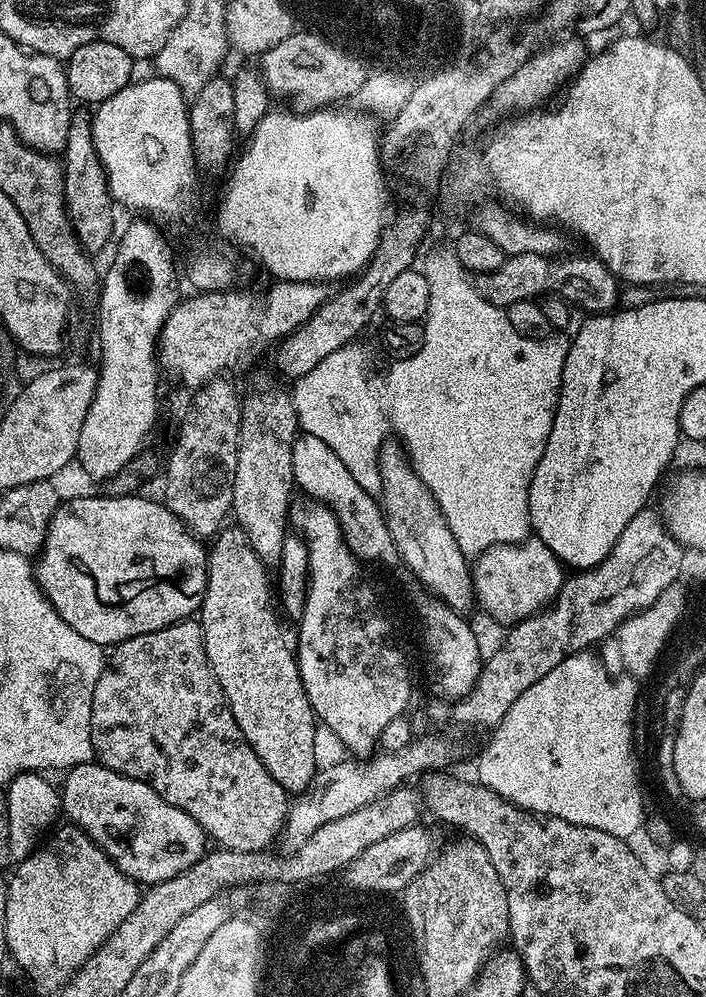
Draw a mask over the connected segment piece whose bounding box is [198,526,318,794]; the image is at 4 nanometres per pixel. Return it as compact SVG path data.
M238 526L225 527L208 548L208 581L204 607L200 609L198 619L204 631L206 658L210 662L214 678L218 678L222 686L224 697L228 700L246 742L250 742L254 754L258 754L266 770L270 770L272 777L283 786L285 792L301 794L308 791L316 774L314 734L318 716L308 701L293 645L290 640L288 644L276 621L278 612L274 607L274 588L271 583L268 585L267 571L269 569L258 558L254 546L250 546L244 531Z

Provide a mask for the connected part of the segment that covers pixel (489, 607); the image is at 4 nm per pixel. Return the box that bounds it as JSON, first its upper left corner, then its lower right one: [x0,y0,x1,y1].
[471,538,566,626]

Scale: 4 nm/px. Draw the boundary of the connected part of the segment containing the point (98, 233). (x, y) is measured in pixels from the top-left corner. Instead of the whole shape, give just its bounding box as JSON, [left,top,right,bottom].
[62,111,114,254]

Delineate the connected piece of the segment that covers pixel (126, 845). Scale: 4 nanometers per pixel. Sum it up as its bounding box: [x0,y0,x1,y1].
[61,760,208,884]

